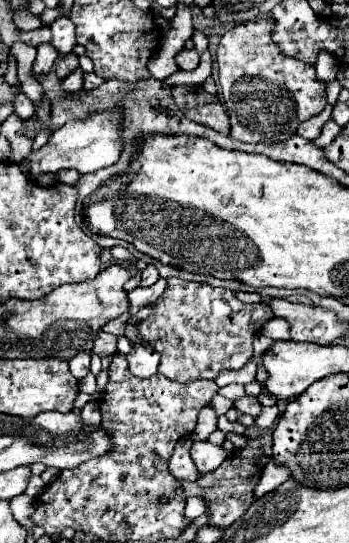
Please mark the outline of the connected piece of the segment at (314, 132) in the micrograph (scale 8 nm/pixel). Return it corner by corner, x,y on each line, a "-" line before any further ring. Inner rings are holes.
327,106
327,108
325,108
321,114
317,114
315,118
309,118
309,120
301,122
299,128
297,128
297,134
303,136
303,138
307,138
307,140
315,140
315,138
321,134
321,126
323,126
327,120
331,120
331,110
333,110
333,106

